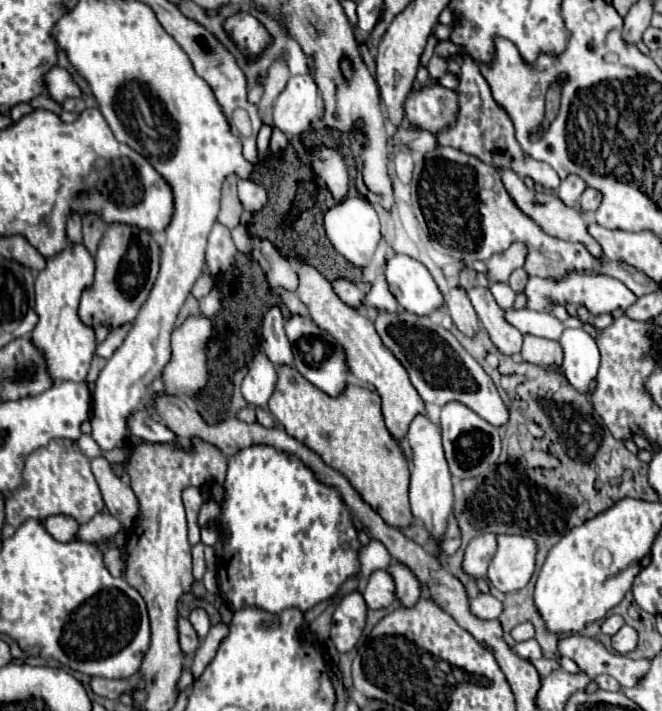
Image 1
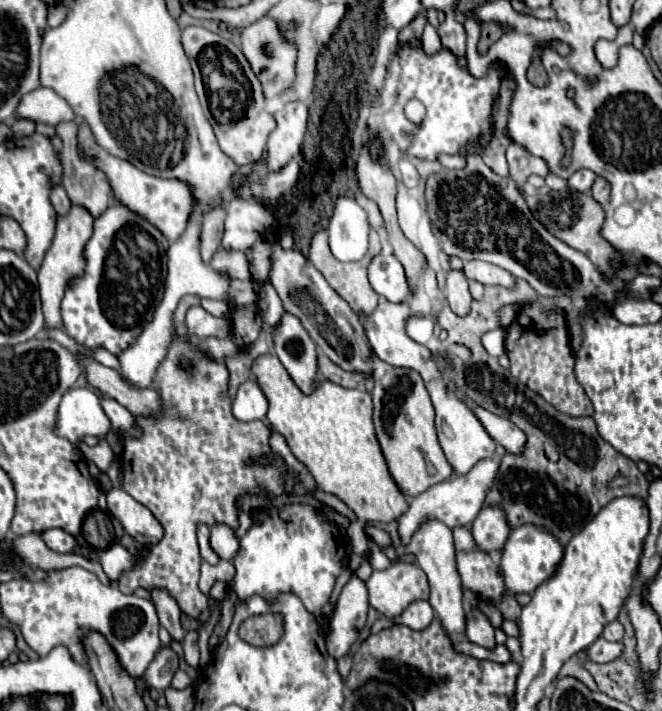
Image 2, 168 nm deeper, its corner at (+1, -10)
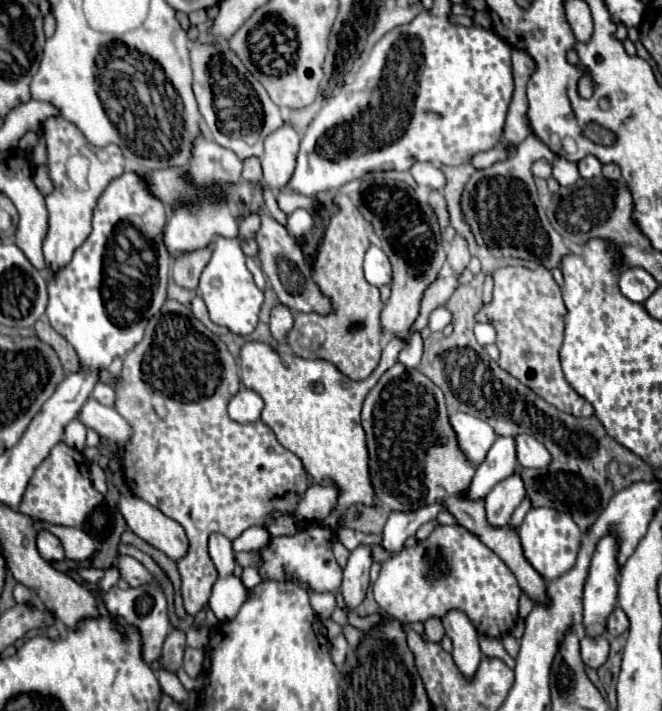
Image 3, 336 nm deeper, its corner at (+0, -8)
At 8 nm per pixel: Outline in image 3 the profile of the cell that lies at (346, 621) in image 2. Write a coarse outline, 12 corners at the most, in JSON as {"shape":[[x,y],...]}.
{"shape":[[359,546],[343,568],[341,594],[355,610],[369,588],[371,548]]}

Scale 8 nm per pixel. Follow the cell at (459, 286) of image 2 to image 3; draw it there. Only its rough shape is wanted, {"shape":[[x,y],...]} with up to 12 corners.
{"shape":[[453,238],[447,262],[455,274],[463,274],[471,254],[465,240]]}

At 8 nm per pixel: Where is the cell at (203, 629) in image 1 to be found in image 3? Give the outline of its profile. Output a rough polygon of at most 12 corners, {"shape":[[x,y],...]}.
{"shape":[[185,648],[185,672],[195,678],[201,672],[205,654]]}

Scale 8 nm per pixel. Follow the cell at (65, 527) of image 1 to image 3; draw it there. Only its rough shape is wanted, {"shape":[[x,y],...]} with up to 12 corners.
{"shape":[[37,534],[39,554],[49,562],[65,558],[59,538]]}

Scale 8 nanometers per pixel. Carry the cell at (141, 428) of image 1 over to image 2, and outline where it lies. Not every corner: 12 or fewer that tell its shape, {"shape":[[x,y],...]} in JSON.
{"shape":[[102,396],[106,416],[116,432],[134,436],[134,416],[114,398]]}

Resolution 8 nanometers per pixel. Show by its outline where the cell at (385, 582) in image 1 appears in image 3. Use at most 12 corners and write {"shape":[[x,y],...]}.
{"shape":[[437,526],[381,564],[399,622],[459,608],[501,638],[521,588],[469,530]]}

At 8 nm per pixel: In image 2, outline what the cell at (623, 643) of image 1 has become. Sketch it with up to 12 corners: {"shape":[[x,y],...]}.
{"shape":[[598,638],[586,648],[588,660],[598,664],[622,652],[620,642]]}

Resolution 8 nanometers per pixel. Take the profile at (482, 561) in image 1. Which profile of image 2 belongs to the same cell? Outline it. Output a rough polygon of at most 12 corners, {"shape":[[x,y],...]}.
{"shape":[[500,506],[482,508],[472,522],[478,548],[504,548],[510,526]]}

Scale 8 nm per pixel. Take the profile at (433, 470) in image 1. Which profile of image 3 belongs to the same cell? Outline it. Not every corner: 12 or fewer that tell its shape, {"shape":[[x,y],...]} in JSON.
{"shape":[[461,610],[441,616],[455,664],[473,676],[483,654],[477,630]]}

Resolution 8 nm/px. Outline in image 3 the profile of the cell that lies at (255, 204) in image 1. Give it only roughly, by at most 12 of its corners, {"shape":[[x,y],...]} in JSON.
{"shape":[[239,214],[237,238],[215,238],[199,280],[215,324],[249,336],[263,292],[241,246],[261,226]]}

